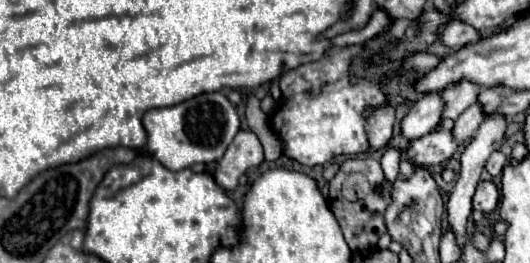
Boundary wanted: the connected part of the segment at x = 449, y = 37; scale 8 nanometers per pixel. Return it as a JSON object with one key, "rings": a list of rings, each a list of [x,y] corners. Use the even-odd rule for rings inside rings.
{"rings":[[[452,20],[452,22],[446,24],[446,28],[440,36],[440,42],[454,50],[454,48],[460,48],[464,44],[476,42],[476,38],[480,38],[480,34],[472,26],[464,24],[464,22],[458,22],[458,20]]]}

